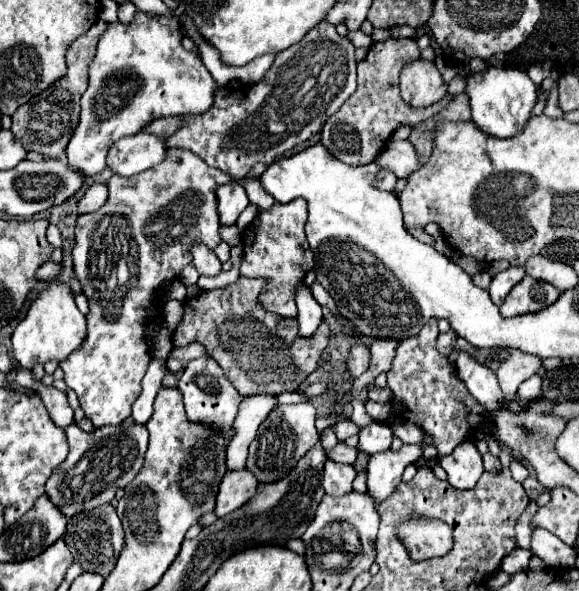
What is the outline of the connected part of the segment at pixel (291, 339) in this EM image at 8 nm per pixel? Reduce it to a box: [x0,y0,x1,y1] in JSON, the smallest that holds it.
[172,276,330,396]

